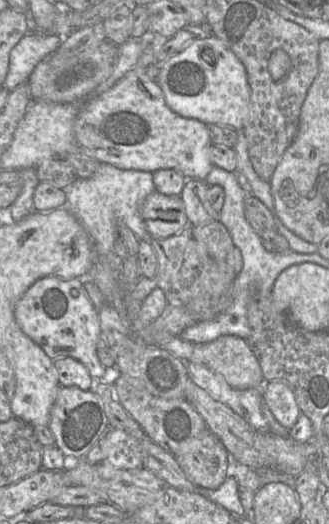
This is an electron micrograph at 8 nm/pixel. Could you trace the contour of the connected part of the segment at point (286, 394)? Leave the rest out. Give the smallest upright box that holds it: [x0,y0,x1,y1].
[261,380,301,429]

